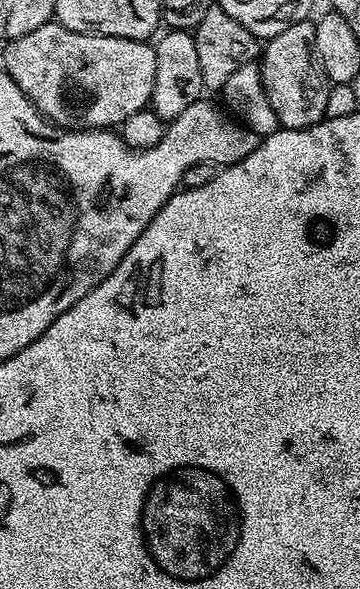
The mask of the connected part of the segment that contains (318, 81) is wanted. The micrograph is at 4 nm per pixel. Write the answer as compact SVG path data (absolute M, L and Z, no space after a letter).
M307 18L280 30L270 40L265 41L260 52L262 81L276 110L276 118L282 128L307 128L319 124L326 115L330 84L316 54L316 30L314 20Z

